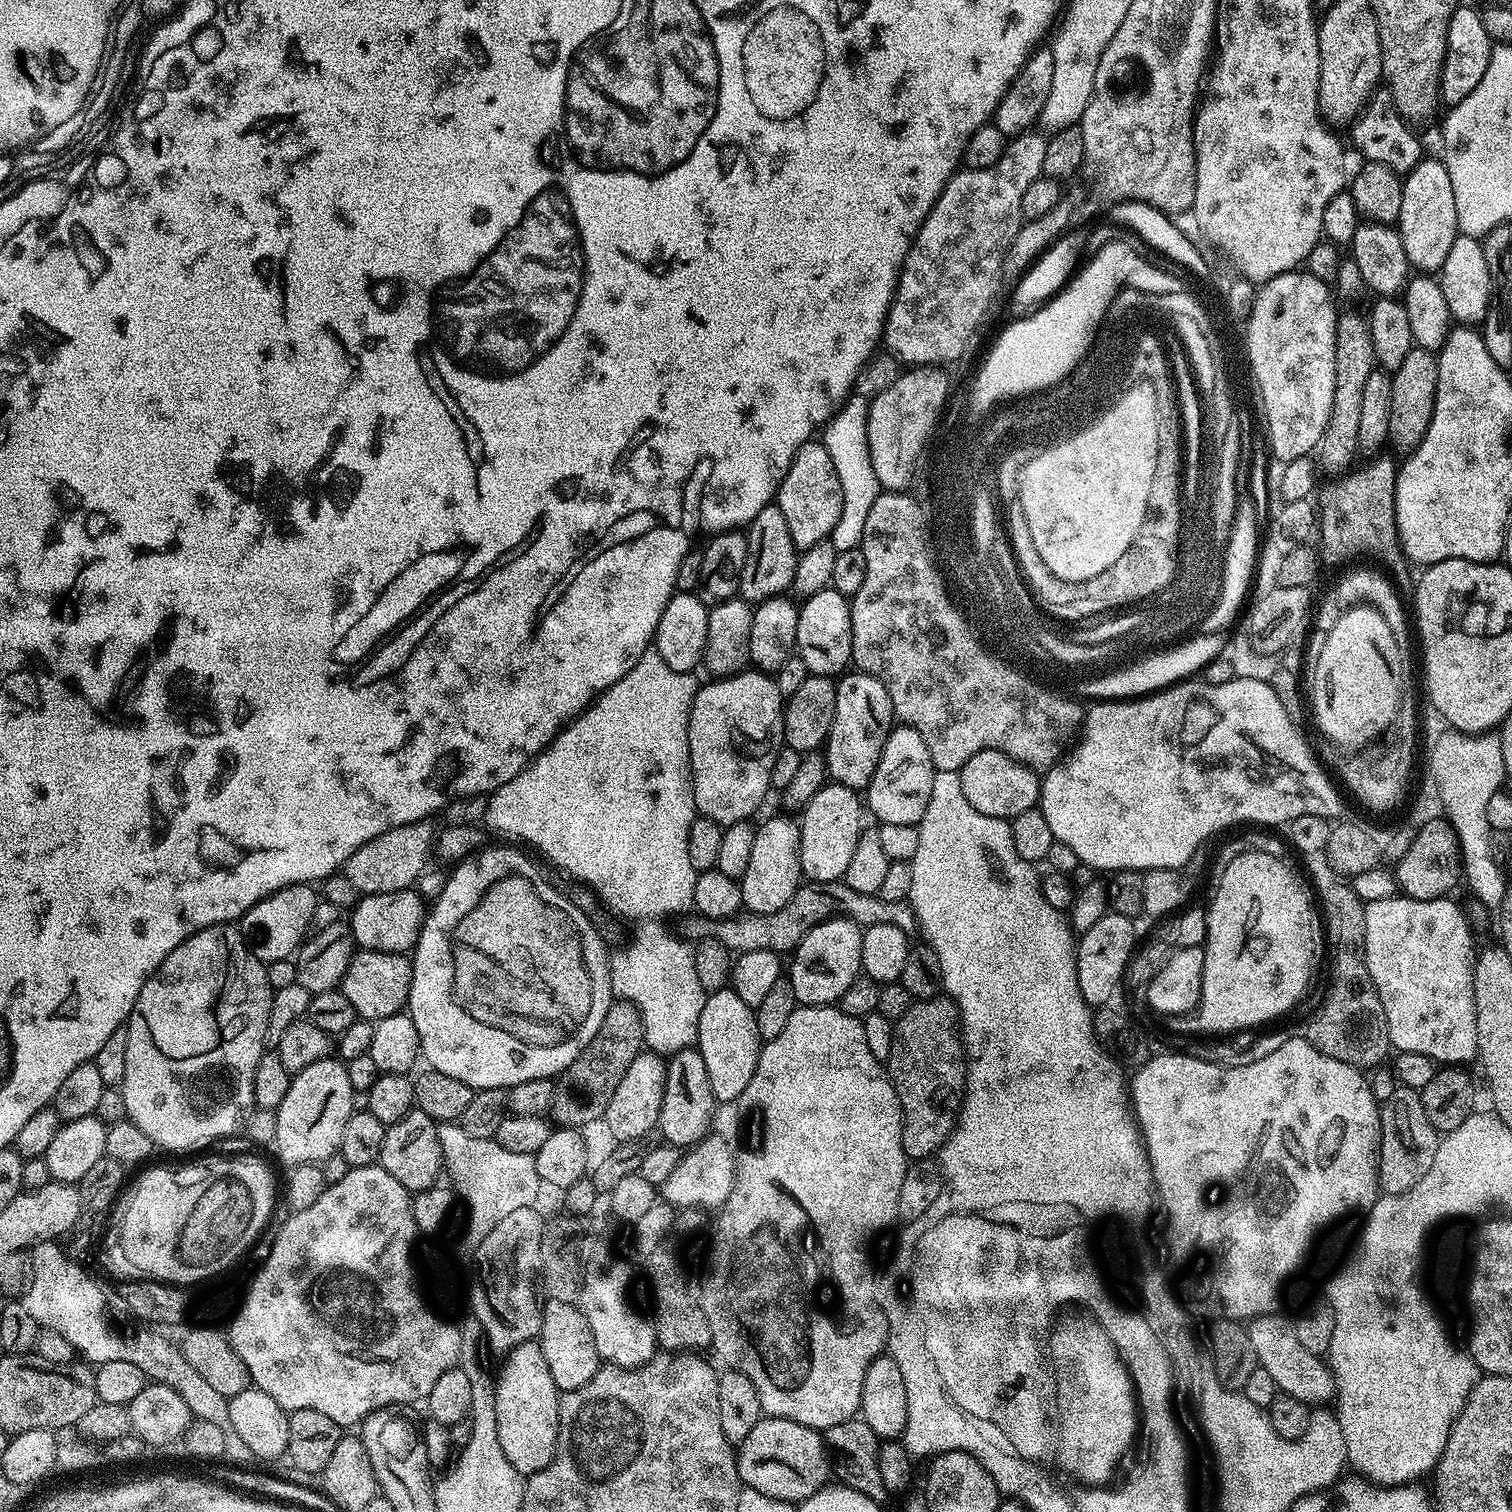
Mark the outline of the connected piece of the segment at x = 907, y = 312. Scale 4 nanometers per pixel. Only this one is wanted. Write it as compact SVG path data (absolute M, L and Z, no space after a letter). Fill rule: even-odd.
M1029 130L1021 136L1011 137L1004 145L1004 155L998 158L998 162L989 168L969 168L967 170L957 170L946 182L940 191L939 198L936 199L932 208L928 211L928 217L920 223L916 235L912 237L908 251L904 253L904 264L900 268L900 273L896 277L895 291L891 297L891 304L887 309L887 316L884 319L882 331L882 344L889 348L904 366L948 366L951 360L956 360L964 352L964 347L968 344L968 339L972 336L972 331L980 324L980 319L988 312L988 307L992 304L992 299L996 296L996 291L1002 285L1001 272L1003 270L1003 258L1008 248L1014 242L1022 223L1022 194L1026 194L1026 186L1034 182L1044 171L1042 158L1046 158L1047 139L1039 136L1036 130Z

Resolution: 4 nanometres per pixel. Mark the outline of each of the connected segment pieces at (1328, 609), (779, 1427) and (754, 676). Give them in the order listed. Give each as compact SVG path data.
M1352 566L1344 570L1349 570L1349 572L1342 573L1340 581L1325 594L1324 601L1321 604L1319 601L1318 607L1314 612L1314 627L1307 637L1307 640L1309 639L1308 645L1305 646L1304 652L1302 651L1302 664L1305 669L1310 670L1314 666L1318 666L1318 658L1322 654L1322 646L1326 642L1330 630L1334 630L1334 622L1338 622L1341 614L1353 606L1364 605L1376 608L1378 614L1382 614L1382 618L1386 618L1386 626L1390 626L1390 630L1394 634L1394 642L1398 642L1402 646L1407 645L1408 628L1410 632L1410 616L1409 613L1408 616L1404 613L1404 604L1400 601L1399 594L1396 593L1398 591L1397 585L1379 567L1356 567L1360 566Z
M777 1416L761 1417L737 1449L736 1465L741 1483L776 1501L799 1504L825 1487L832 1464L823 1435L801 1423Z
M745 670L736 672L732 676L722 676L709 679L709 684L701 683L696 689L696 697L690 710L690 722L688 723L688 737L690 738L690 770L692 771L692 789L694 790L694 802L697 813L706 818L710 818L716 824L727 826L734 822L742 822L755 817L755 812L759 810L760 803L764 800L764 795L770 792L772 783L770 782L770 770L774 770L774 758L778 758L784 743L784 706L785 697L778 694L778 686L775 679L769 673L759 670Z

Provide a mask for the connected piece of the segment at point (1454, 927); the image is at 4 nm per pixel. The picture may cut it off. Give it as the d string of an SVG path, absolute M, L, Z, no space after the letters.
M1403 894L1370 901L1364 905L1366 934L1364 961L1386 1010L1388 1043L1397 1053L1413 1052L1430 1058L1437 1066L1468 1066L1477 1059L1478 1033L1475 1029L1473 929L1465 909L1452 898L1415 900Z

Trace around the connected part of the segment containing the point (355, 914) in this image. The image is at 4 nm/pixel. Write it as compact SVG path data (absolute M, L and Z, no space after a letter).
M403 888L397 892L383 892L382 894L370 894L369 896L361 895L350 913L352 913L352 917L350 917L352 936L361 949L369 952L398 952L408 954L416 947L416 943L420 937L420 931L424 925L426 915L426 904L425 901L420 899L419 892L412 888Z

